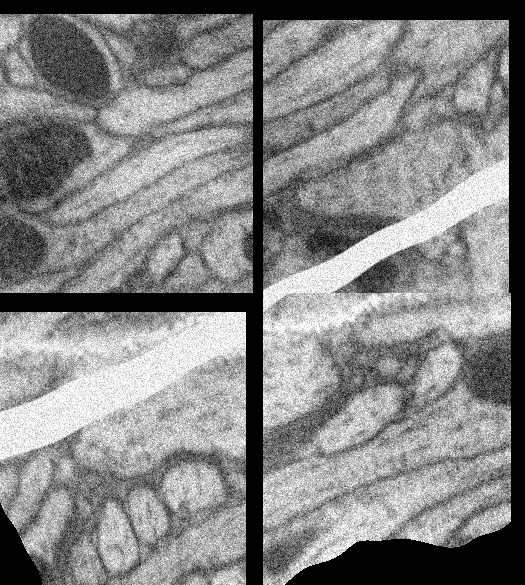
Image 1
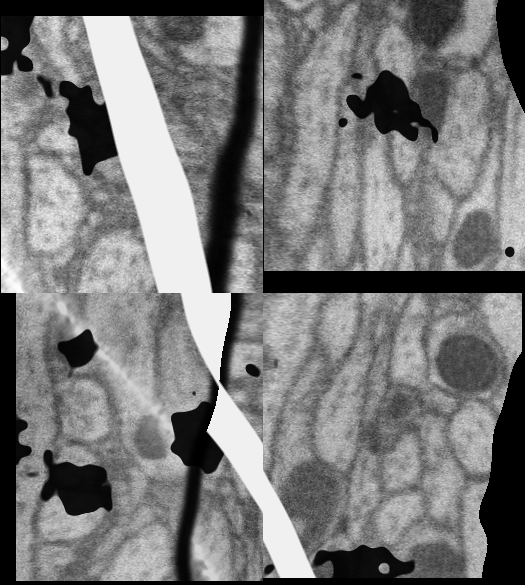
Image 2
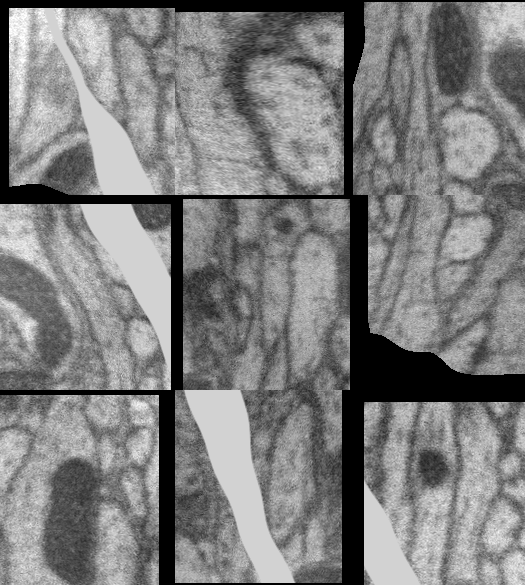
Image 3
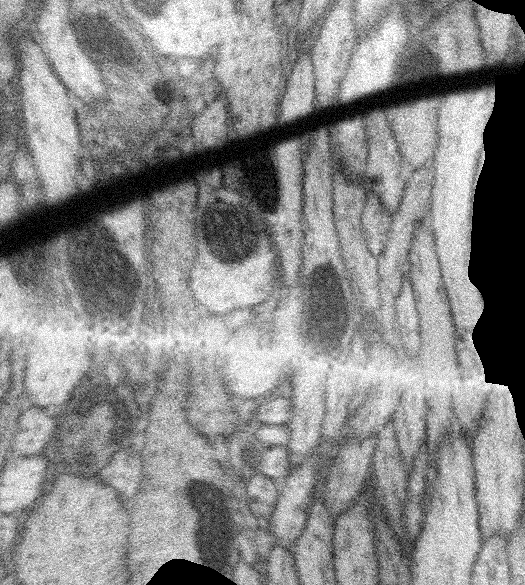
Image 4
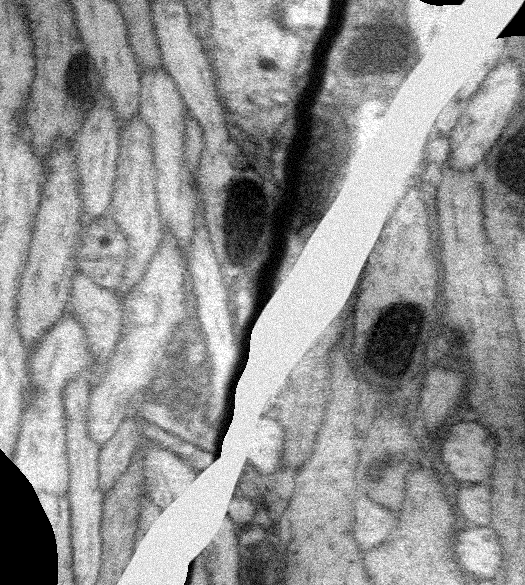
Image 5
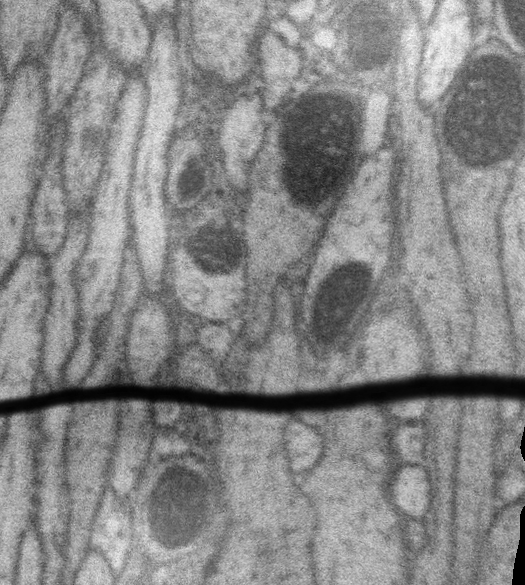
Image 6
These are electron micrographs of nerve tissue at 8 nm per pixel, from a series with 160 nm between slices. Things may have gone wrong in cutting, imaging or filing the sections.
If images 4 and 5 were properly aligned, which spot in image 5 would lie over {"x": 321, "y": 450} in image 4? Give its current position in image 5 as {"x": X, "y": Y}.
{"x": 175, "y": 477}

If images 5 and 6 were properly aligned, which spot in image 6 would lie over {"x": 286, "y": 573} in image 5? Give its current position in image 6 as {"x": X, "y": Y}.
{"x": 209, "y": 516}

